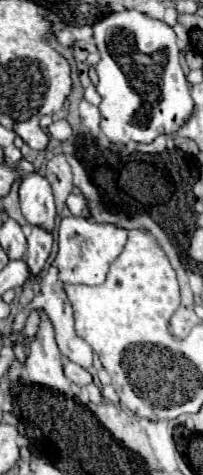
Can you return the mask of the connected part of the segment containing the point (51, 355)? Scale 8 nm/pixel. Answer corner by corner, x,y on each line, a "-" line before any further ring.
42,314
40,332
30,346
26,370
32,384
40,384
62,394
70,390
70,380
62,372
62,360
58,344
54,340
54,328
46,314

